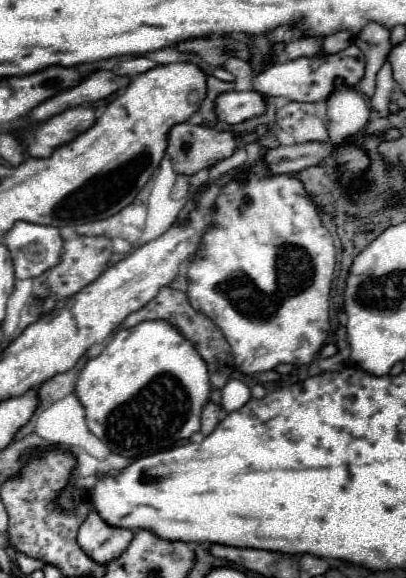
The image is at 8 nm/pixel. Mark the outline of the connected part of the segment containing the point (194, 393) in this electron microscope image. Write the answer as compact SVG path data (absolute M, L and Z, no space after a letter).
M143 321L131 329L119 329L111 343L101 351L101 355L93 357L87 361L87 365L83 367L83 371L79 373L79 379L77 379L77 395L85 407L85 413L87 413L87 427L89 431L93 431L93 435L97 435L105 445L111 447L113 453L117 455L125 455L125 457L131 457L131 459L139 459L143 455L153 455L153 453L159 453L159 451L165 451L165 449L171 449L175 445L181 443L181 439L189 439L193 433L199 431L199 417L201 417L201 409L203 405L207 403L209 399L209 393L211 393L211 383L209 383L209 371L207 371L207 365L203 363L201 355L195 351L195 347L191 347L191 341L189 339L183 339L183 335L179 335L179 331L175 331L175 327L171 327L171 323L167 321Z

